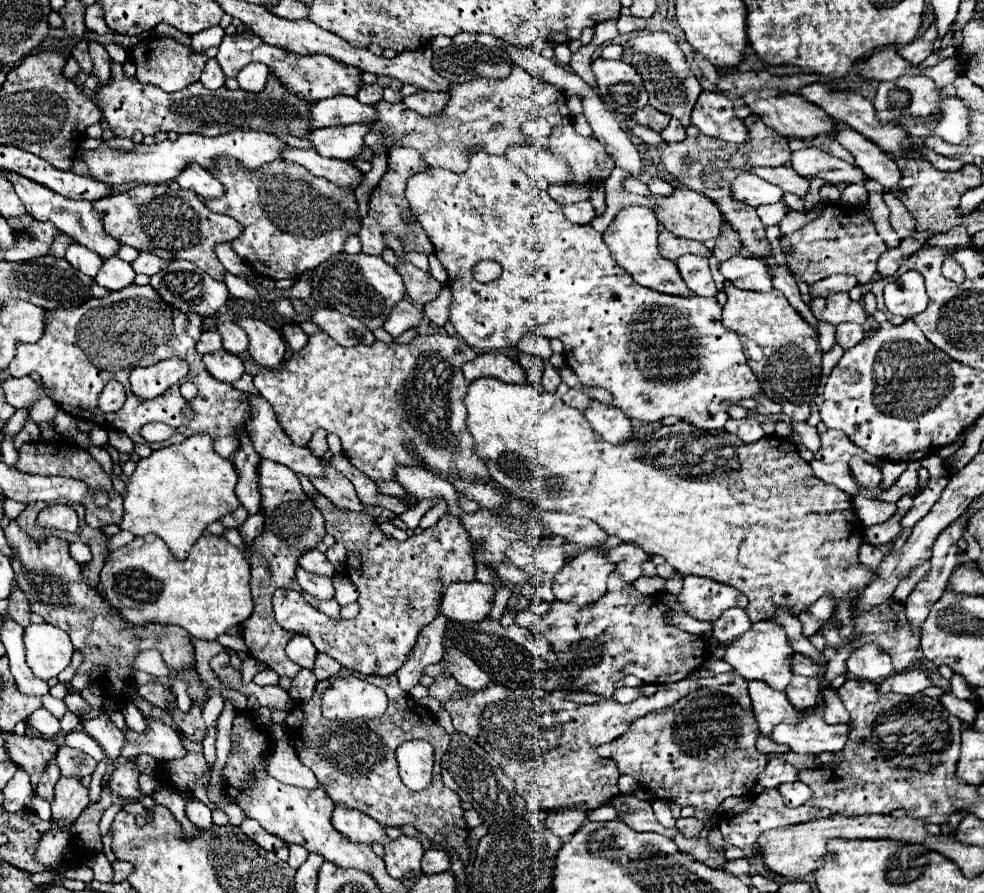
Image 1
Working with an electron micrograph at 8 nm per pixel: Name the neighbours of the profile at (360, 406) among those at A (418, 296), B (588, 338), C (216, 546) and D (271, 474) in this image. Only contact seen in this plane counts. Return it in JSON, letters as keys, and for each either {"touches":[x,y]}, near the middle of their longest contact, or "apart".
{"A":"apart","B":{"touches":[467,344]},"C":"apart","D":"apart"}

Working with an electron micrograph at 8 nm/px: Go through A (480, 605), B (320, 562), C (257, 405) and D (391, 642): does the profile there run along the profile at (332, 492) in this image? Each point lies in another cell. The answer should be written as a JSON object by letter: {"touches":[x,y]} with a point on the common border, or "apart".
{"A":"apart","B":"apart","C":{"touches":[322,469]},"D":{"touches":[340,506]}}

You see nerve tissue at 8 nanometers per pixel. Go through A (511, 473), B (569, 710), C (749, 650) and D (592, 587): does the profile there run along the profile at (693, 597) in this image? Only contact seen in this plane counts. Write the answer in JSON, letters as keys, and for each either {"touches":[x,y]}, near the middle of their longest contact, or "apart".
{"A":{"touches":[721,583]},"B":"apart","C":"apart","D":"apart"}

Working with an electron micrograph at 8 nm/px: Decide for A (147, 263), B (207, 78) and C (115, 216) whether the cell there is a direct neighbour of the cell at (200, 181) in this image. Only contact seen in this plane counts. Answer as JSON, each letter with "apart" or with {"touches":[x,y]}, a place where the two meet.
{"A":"apart","B":"apart","C":{"touches":[193,191]}}

